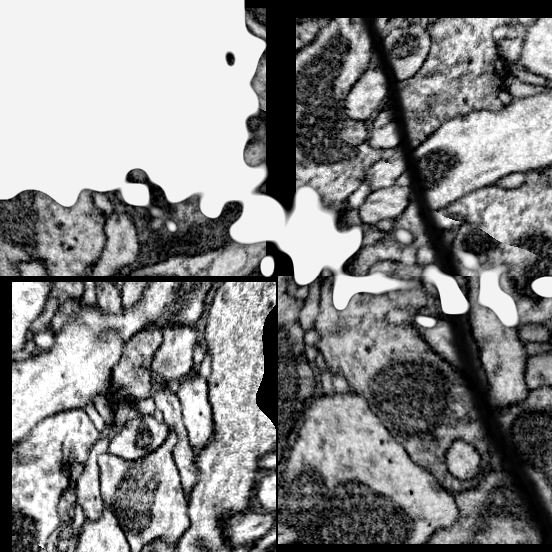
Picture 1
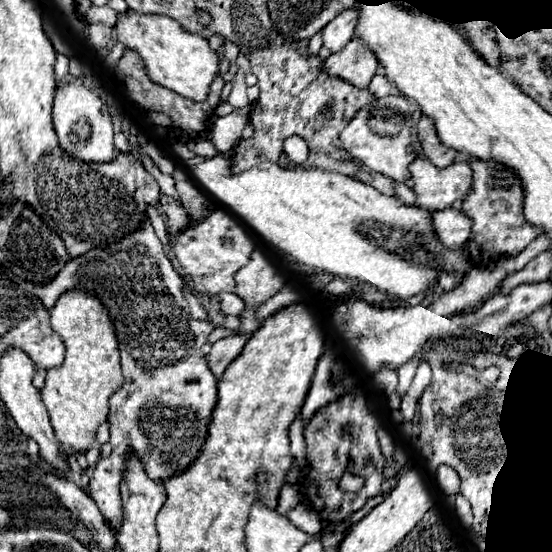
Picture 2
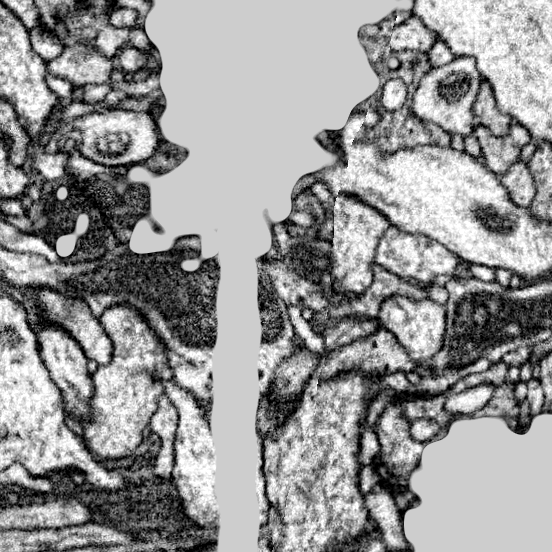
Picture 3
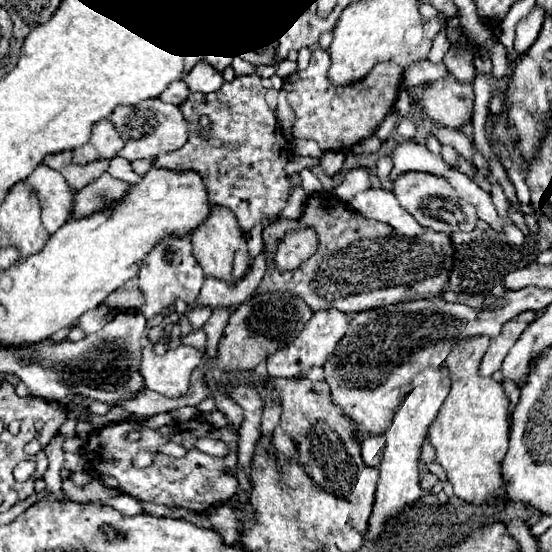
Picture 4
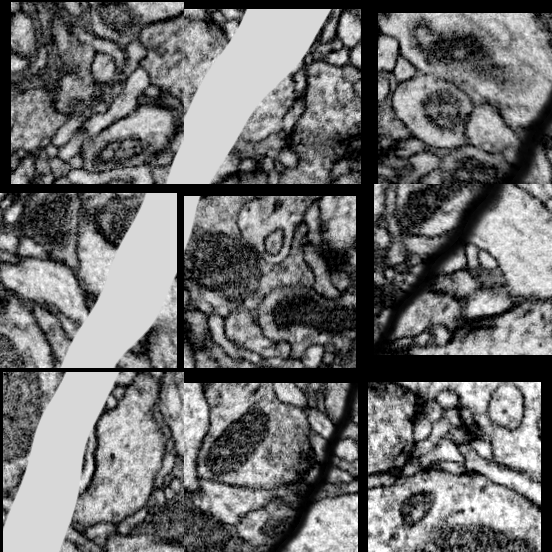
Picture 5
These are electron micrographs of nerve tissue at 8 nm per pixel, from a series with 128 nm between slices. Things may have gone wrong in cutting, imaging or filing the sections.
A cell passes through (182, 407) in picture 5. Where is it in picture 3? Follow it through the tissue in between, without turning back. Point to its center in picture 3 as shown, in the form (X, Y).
(198, 476)

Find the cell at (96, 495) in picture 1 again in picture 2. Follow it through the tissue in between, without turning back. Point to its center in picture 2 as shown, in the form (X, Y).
(161, 413)

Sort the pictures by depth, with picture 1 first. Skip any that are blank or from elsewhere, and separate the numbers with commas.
1, 2, 3, 4, 5

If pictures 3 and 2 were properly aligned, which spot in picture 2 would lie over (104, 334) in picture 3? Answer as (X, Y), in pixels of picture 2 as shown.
(52, 334)

